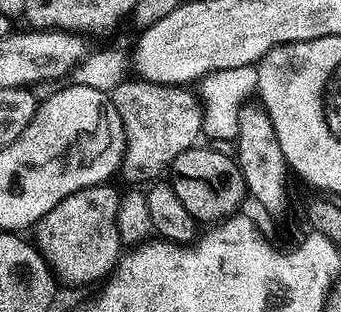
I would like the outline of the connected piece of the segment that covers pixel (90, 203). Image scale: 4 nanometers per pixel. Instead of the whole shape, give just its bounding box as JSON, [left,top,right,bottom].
[34,182,121,284]

